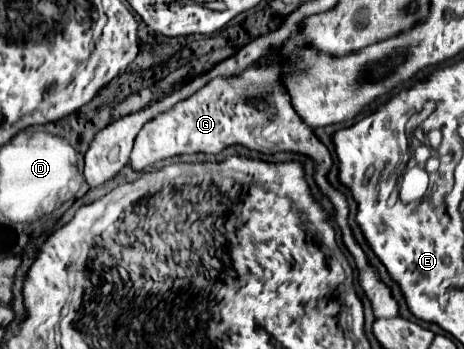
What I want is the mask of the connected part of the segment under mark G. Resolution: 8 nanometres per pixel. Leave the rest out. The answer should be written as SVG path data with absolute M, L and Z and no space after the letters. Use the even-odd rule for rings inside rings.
M280 56L264 58L260 66L252 66L252 70L246 70L244 76L236 78L216 78L210 84L206 84L202 90L198 90L194 96L188 100L178 102L172 110L156 116L156 120L148 122L134 144L134 150L130 154L130 168L134 172L144 172L146 168L152 168L158 160L180 156L180 154L220 154L224 148L232 144L240 144L248 150L256 152L294 152L308 156L314 162L314 180L318 190L330 198L334 206L334 222L342 232L342 244L346 250L352 254L358 272L360 272L360 286L364 294L368 296L372 304L372 312L376 318L394 318L398 316L398 304L392 298L390 290L380 282L376 270L368 264L364 250L356 244L352 238L350 226L348 226L348 204L346 196L334 188L328 186L326 182L326 172L332 166L332 156L328 148L314 136L312 128L300 122L290 106L290 98L284 94L278 78L278 62ZM272 62L272 66L268 66Z

